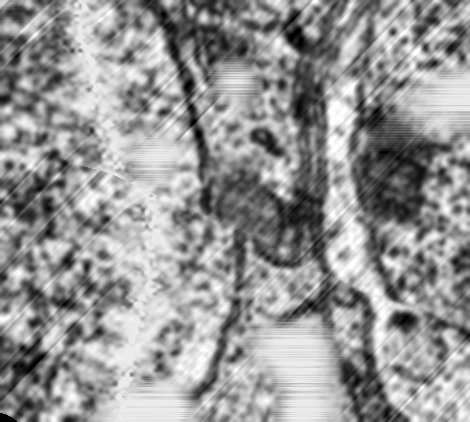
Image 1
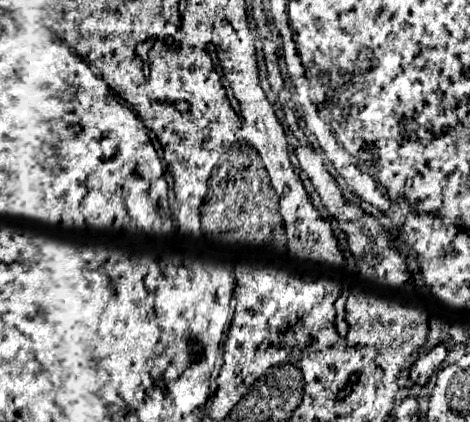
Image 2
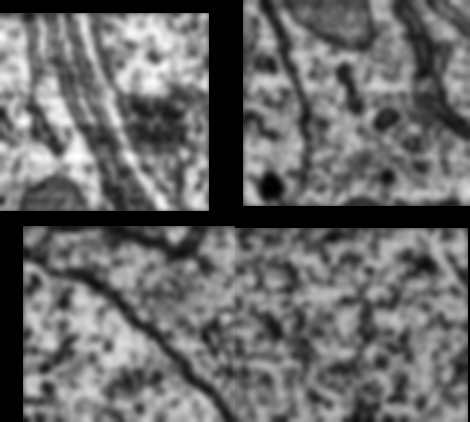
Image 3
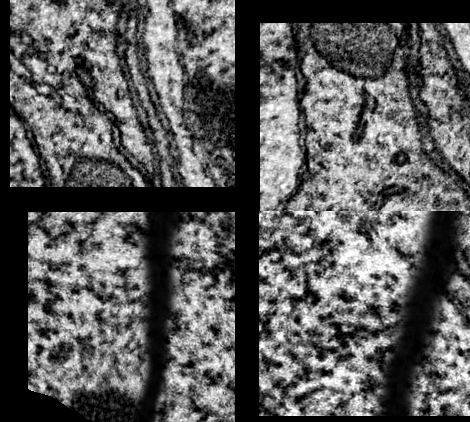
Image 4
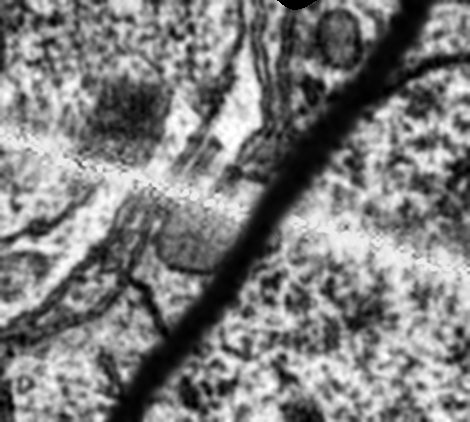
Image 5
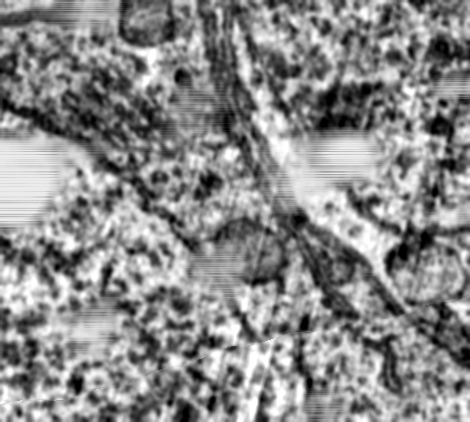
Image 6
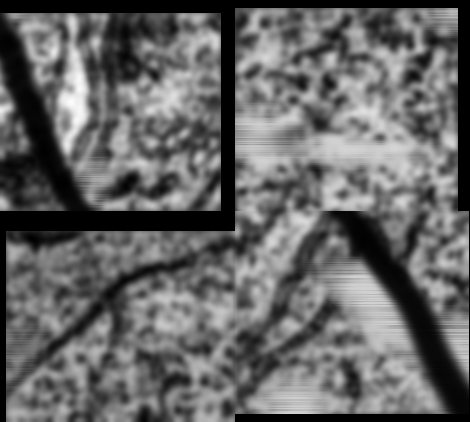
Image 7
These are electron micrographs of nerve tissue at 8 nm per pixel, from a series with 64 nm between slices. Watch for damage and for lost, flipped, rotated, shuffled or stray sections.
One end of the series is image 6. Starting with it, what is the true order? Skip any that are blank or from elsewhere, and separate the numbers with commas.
6, 1, 5, 7, 4, 3, 2

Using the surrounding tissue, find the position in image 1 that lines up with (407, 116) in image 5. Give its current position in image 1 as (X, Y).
(115, 2)

